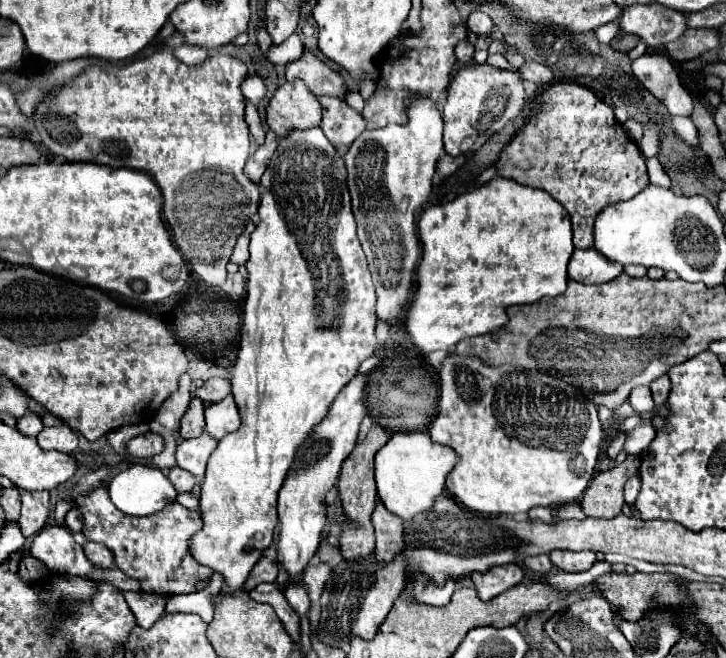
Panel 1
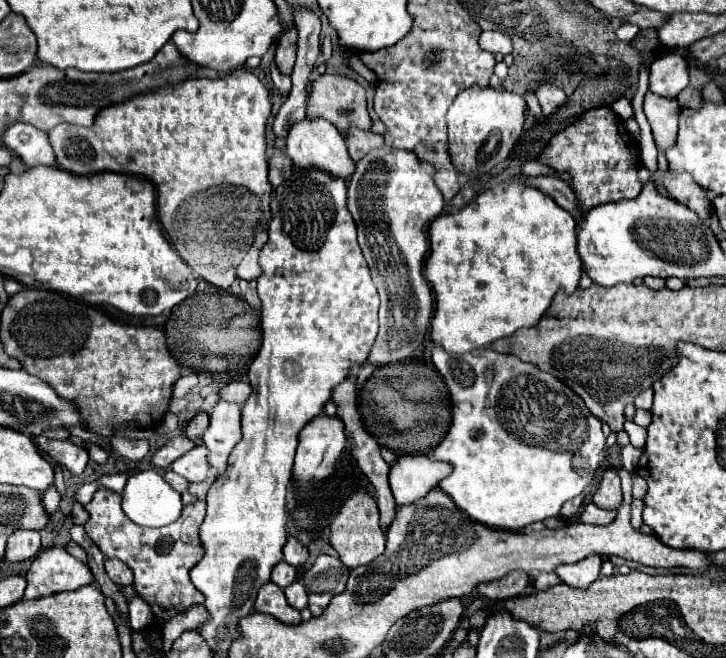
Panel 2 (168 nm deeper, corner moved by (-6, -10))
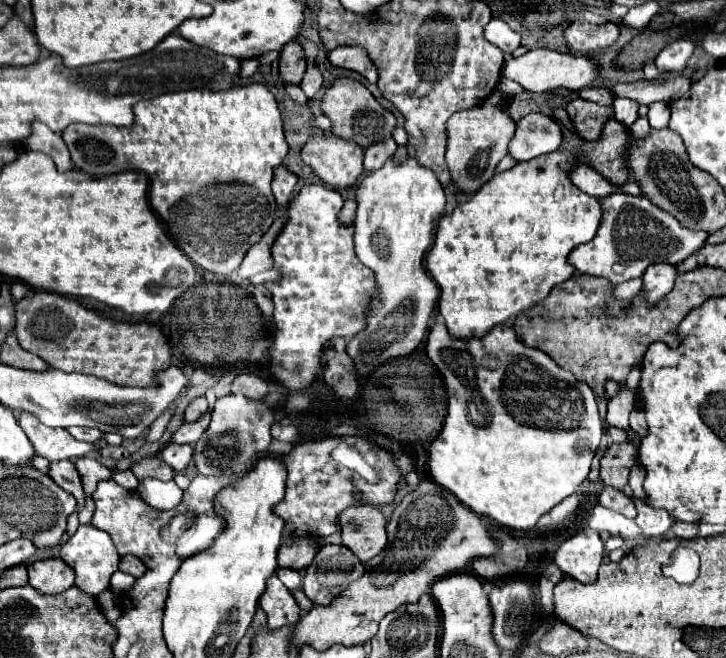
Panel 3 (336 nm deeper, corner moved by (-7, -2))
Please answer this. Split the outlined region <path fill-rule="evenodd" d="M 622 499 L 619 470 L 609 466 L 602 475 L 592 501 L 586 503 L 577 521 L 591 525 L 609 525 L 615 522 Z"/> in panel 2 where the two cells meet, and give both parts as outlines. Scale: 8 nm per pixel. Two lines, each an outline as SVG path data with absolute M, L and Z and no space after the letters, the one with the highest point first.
M612 466L604 471L592 502L598 507L609 510L619 510L623 499L619 470Z
M588 501L582 510L577 521L584 524L609 525L609 523L615 522L617 516L617 510L603 509L592 501Z

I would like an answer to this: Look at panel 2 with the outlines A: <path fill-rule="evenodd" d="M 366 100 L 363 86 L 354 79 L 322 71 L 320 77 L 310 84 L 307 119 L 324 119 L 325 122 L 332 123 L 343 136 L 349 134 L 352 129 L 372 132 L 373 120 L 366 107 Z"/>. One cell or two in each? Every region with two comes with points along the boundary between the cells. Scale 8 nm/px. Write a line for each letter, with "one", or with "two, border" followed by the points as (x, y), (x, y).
A: one

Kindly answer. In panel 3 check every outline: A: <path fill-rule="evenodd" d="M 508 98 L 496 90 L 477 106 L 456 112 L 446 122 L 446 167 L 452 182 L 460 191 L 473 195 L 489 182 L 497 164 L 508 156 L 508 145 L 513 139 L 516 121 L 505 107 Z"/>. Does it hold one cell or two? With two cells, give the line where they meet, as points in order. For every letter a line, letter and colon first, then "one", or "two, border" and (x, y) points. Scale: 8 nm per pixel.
A: one

